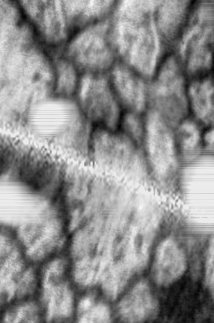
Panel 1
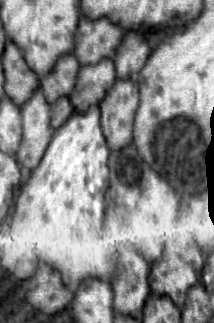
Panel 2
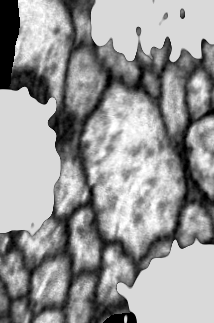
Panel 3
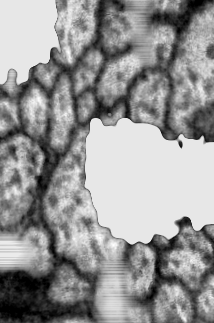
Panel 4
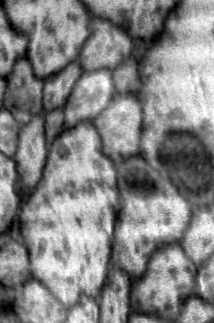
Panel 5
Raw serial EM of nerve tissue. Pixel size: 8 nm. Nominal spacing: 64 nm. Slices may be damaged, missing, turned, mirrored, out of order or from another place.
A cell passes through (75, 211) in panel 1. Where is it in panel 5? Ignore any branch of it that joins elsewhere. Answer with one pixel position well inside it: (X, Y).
(69, 227)

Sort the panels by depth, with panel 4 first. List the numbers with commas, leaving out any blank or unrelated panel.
4, 2, 3, 1, 5

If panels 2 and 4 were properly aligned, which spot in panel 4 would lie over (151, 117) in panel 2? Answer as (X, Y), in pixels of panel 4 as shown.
(188, 108)

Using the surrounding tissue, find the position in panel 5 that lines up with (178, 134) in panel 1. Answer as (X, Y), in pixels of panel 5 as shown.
(13, 124)

